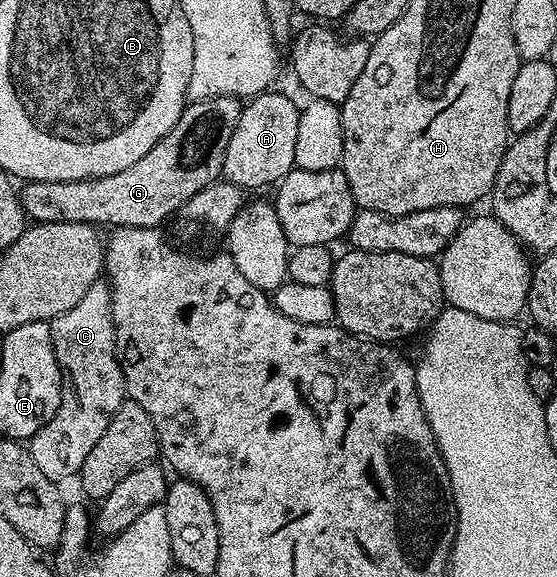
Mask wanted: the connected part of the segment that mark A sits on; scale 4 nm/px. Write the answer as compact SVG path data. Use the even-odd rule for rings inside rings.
M274 93L255 94L243 105L240 120L236 120L236 128L232 131L232 140L228 140L228 152L224 152L221 177L246 192L258 190L261 186L273 187L289 170L295 169L300 106L288 95Z

